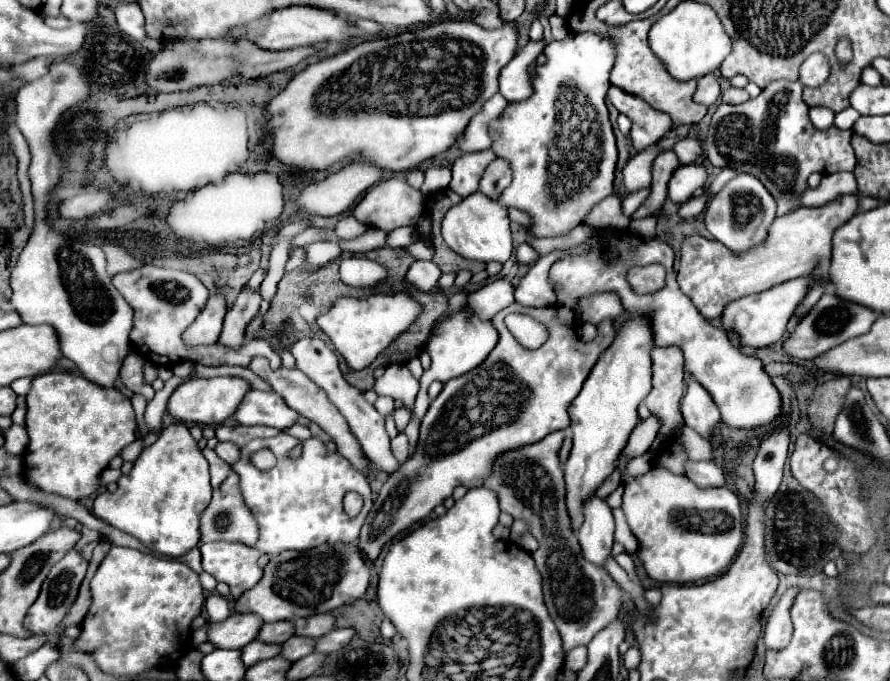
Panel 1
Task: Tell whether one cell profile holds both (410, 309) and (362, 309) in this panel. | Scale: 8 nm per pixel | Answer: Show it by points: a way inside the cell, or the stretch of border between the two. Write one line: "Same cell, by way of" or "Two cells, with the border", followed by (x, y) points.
Same cell, by way of (364, 315)

